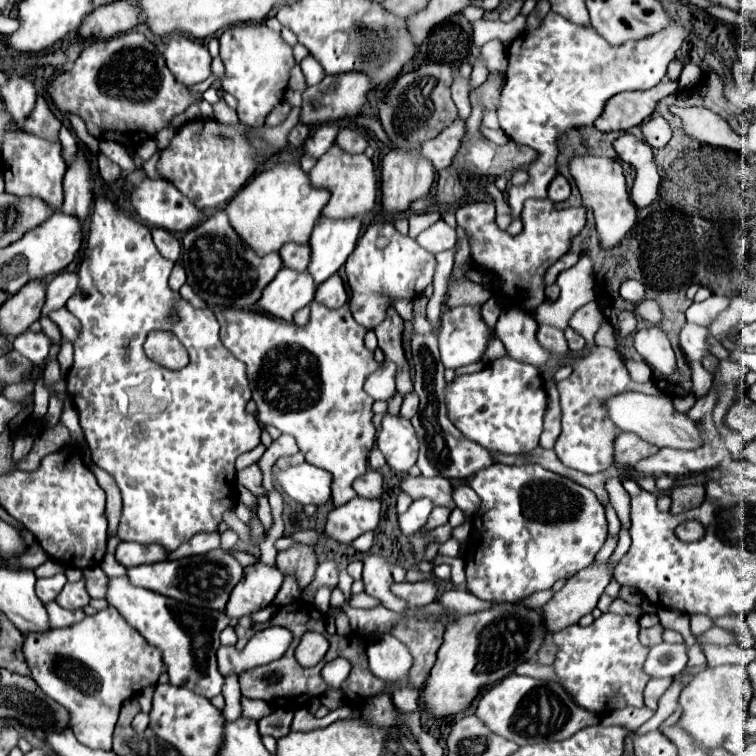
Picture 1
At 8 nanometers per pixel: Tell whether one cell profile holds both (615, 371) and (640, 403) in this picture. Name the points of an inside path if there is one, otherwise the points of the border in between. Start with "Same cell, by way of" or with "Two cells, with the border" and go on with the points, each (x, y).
Two cells, with the border (621, 431), (617, 429), (612, 419), (609, 419), (605, 401), (626, 392), (642, 393), (648, 396), (661, 396), (664, 394)

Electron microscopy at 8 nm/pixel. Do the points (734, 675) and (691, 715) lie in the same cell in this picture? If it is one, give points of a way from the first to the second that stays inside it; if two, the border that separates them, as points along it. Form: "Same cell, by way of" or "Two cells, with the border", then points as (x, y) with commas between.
Same cell, by way of (712, 691)

